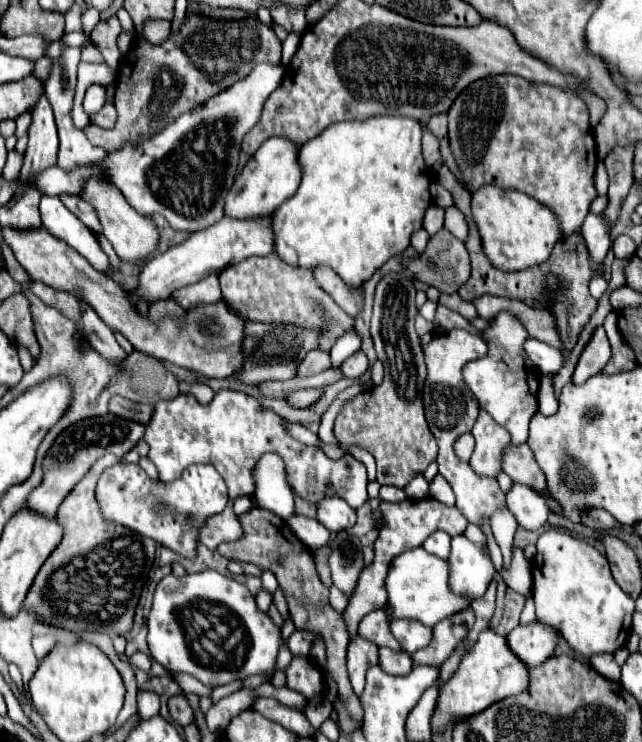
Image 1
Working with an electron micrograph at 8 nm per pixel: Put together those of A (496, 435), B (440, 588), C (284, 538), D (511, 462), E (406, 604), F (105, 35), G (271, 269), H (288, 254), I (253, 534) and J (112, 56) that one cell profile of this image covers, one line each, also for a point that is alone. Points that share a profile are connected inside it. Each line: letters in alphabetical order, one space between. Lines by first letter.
A
B E
C I
D
F J
G
H

